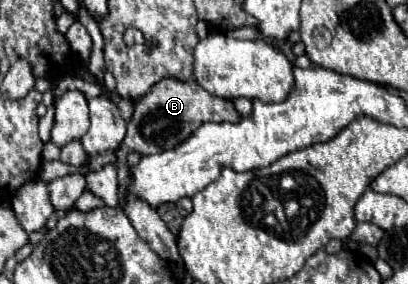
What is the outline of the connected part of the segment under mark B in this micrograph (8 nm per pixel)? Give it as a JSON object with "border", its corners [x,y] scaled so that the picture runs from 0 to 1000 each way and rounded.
{"border":[[[395,282],[380,296],[365,331],[355,331],[336,366],[321,430],[311,437],[311,479],[292,514],[297,542],[341,535],[341,542],[380,542],[429,507],[449,500],[478,451],[502,430],[576,430],[591,408],[576,394],[571,366],[551,345],[532,345],[498,317],[488,296],[439,289],[439,282]]]}

